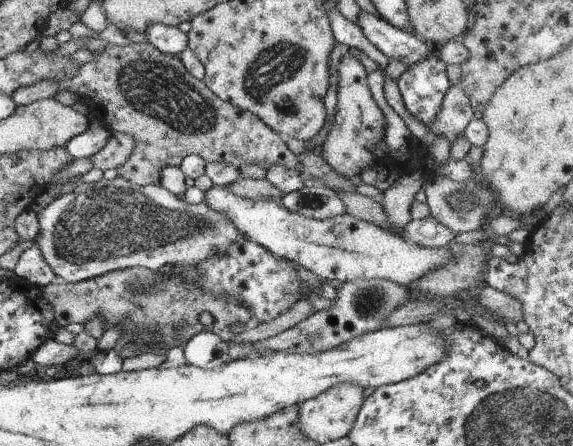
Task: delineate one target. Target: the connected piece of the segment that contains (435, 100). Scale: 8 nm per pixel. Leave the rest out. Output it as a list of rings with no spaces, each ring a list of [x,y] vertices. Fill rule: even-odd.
[[[434,51],[425,60],[411,64],[400,75],[399,90],[403,106],[409,116],[415,118],[415,125],[431,124],[441,110],[442,98],[449,87],[444,66]]]

